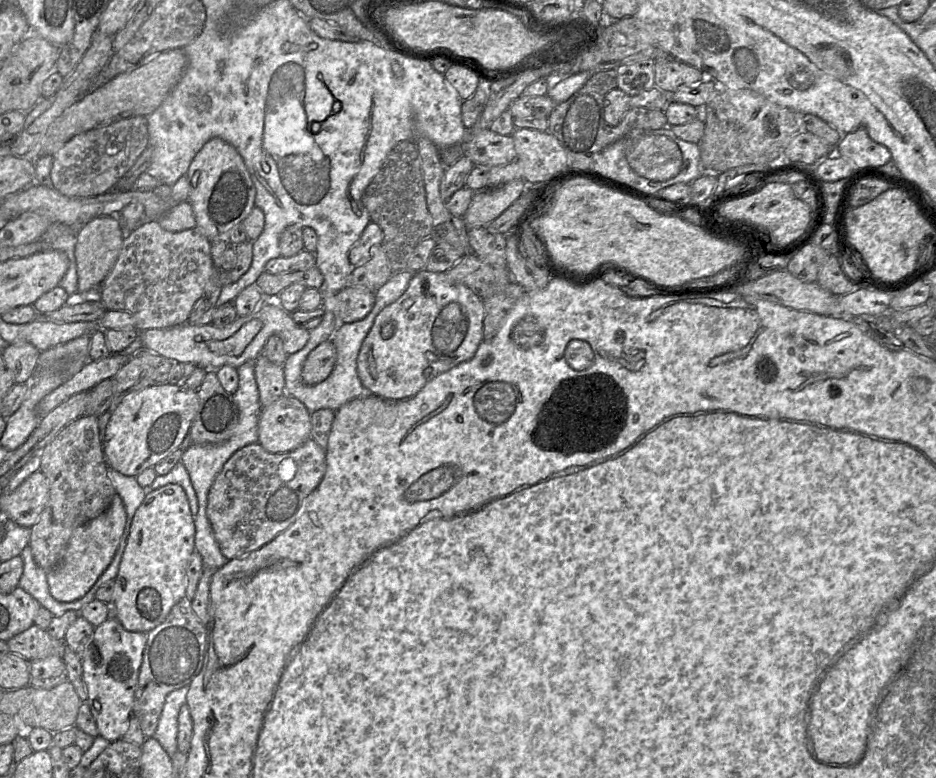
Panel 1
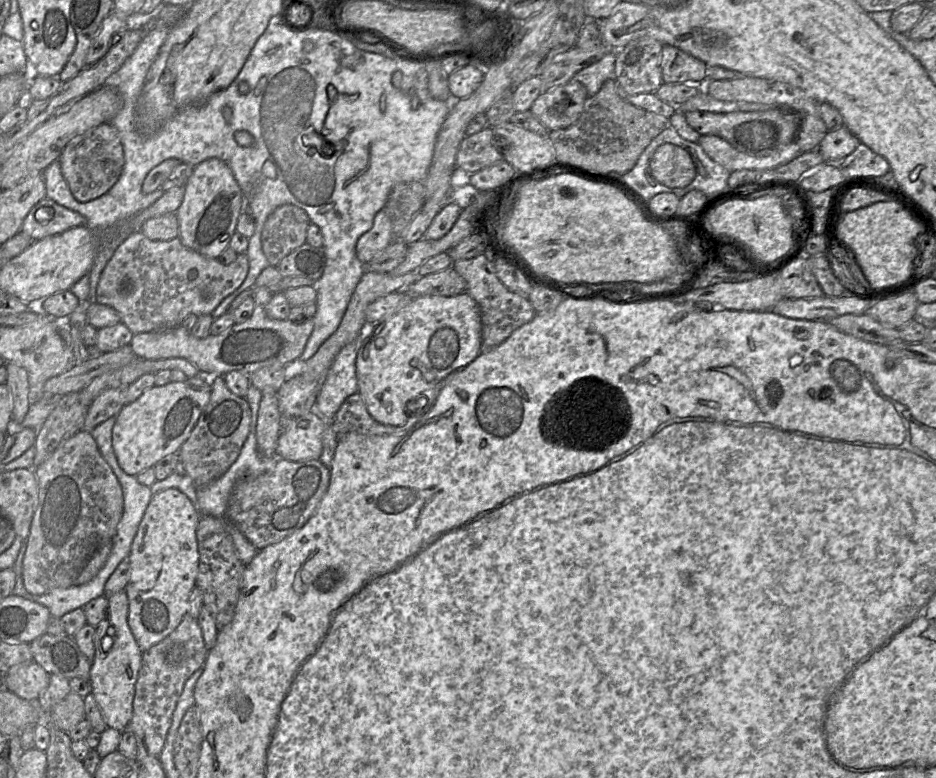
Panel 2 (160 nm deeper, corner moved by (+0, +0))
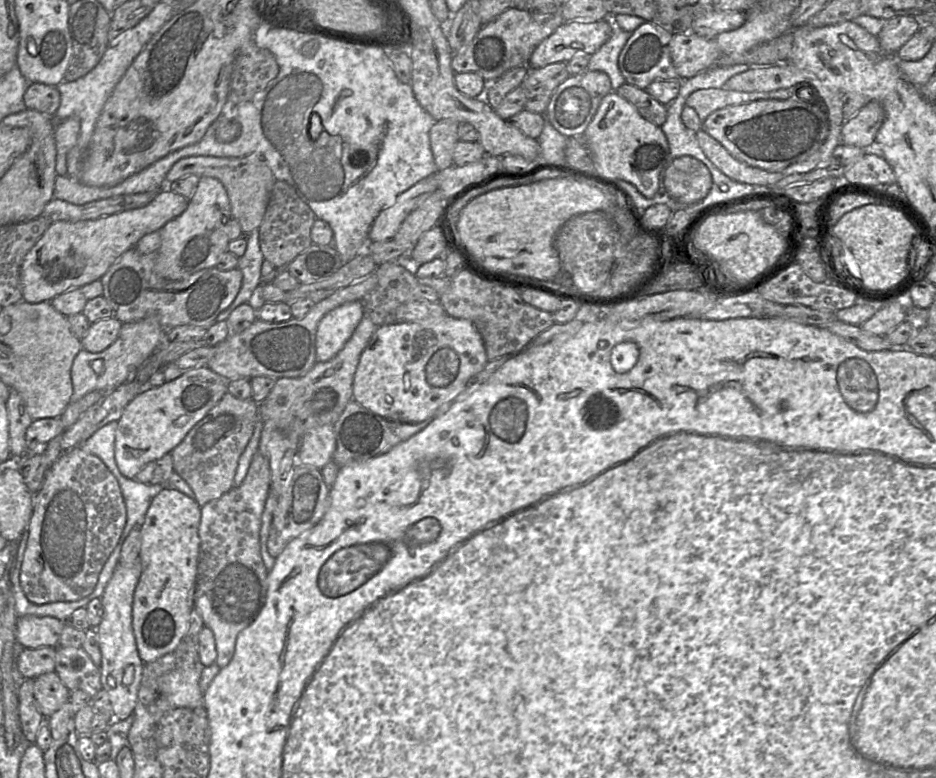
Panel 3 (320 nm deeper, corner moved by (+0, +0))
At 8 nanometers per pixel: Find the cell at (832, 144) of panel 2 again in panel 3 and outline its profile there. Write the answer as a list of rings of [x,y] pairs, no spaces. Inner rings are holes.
[[[869,101],[855,117],[842,125],[842,144],[856,146],[865,151],[874,148],[876,134],[885,117],[882,105]]]

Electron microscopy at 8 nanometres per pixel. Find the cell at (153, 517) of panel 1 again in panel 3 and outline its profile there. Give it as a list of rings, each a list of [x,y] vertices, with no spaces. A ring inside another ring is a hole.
[[[172,487],[156,488],[156,495],[140,525],[142,572],[132,604],[133,632],[144,663],[173,652],[187,633],[195,606],[200,520],[201,507],[195,499]]]

